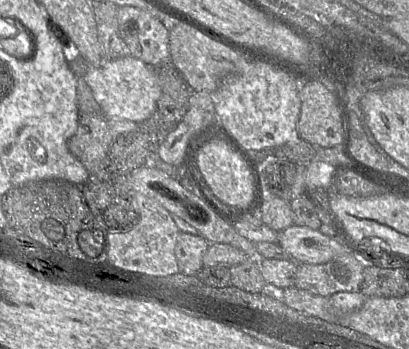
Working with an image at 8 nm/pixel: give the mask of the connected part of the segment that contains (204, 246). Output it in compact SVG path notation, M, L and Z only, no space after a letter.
M179 231L175 246L175 257L179 272L196 275L202 268L202 260L209 247L209 242L201 235L192 235Z

